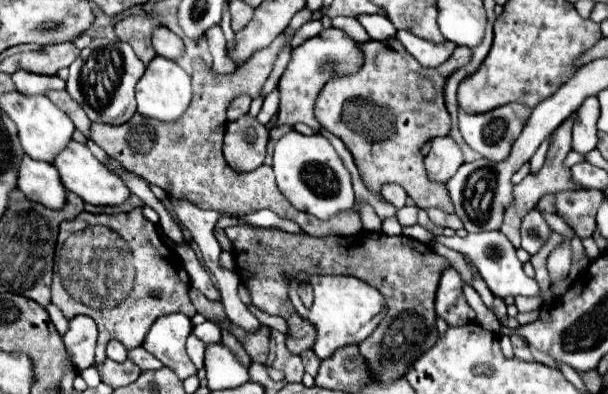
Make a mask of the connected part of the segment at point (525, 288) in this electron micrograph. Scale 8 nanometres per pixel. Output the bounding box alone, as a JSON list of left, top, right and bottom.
[441,231,539,299]

